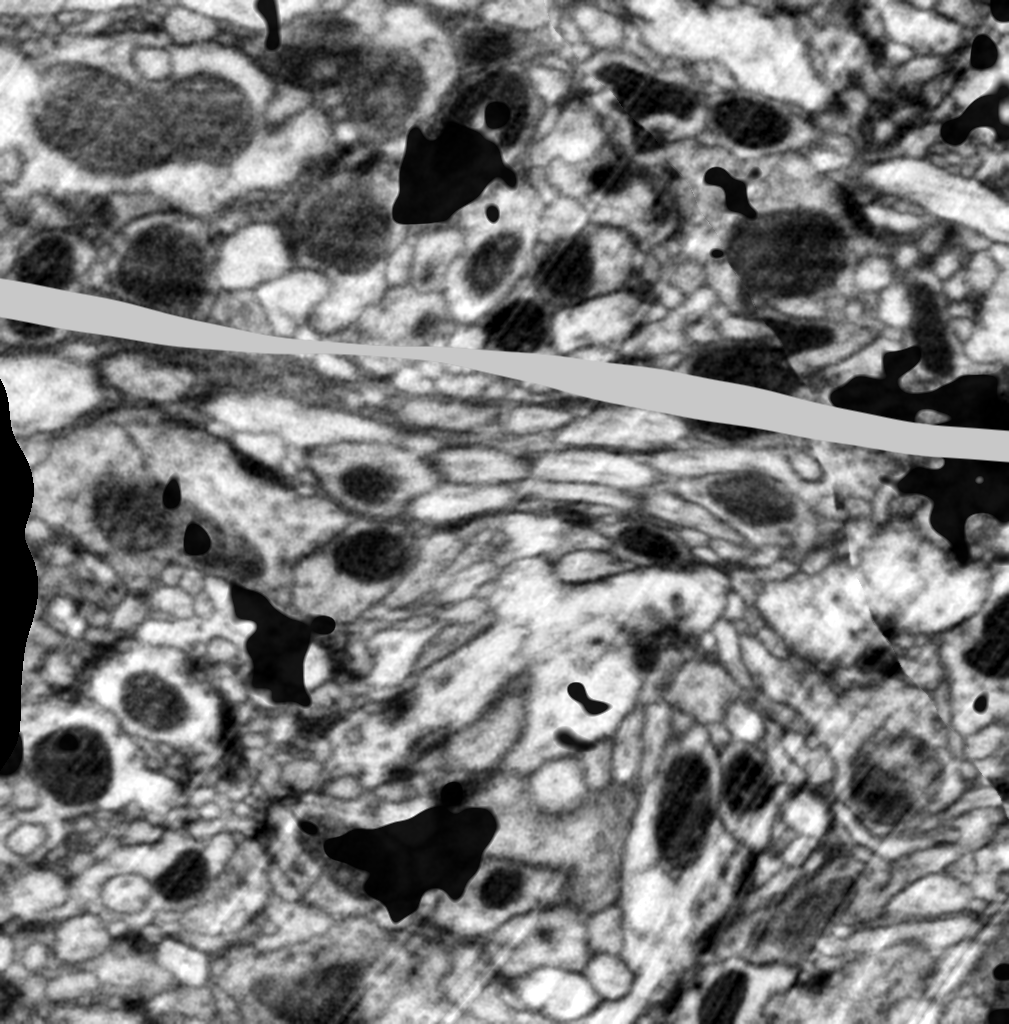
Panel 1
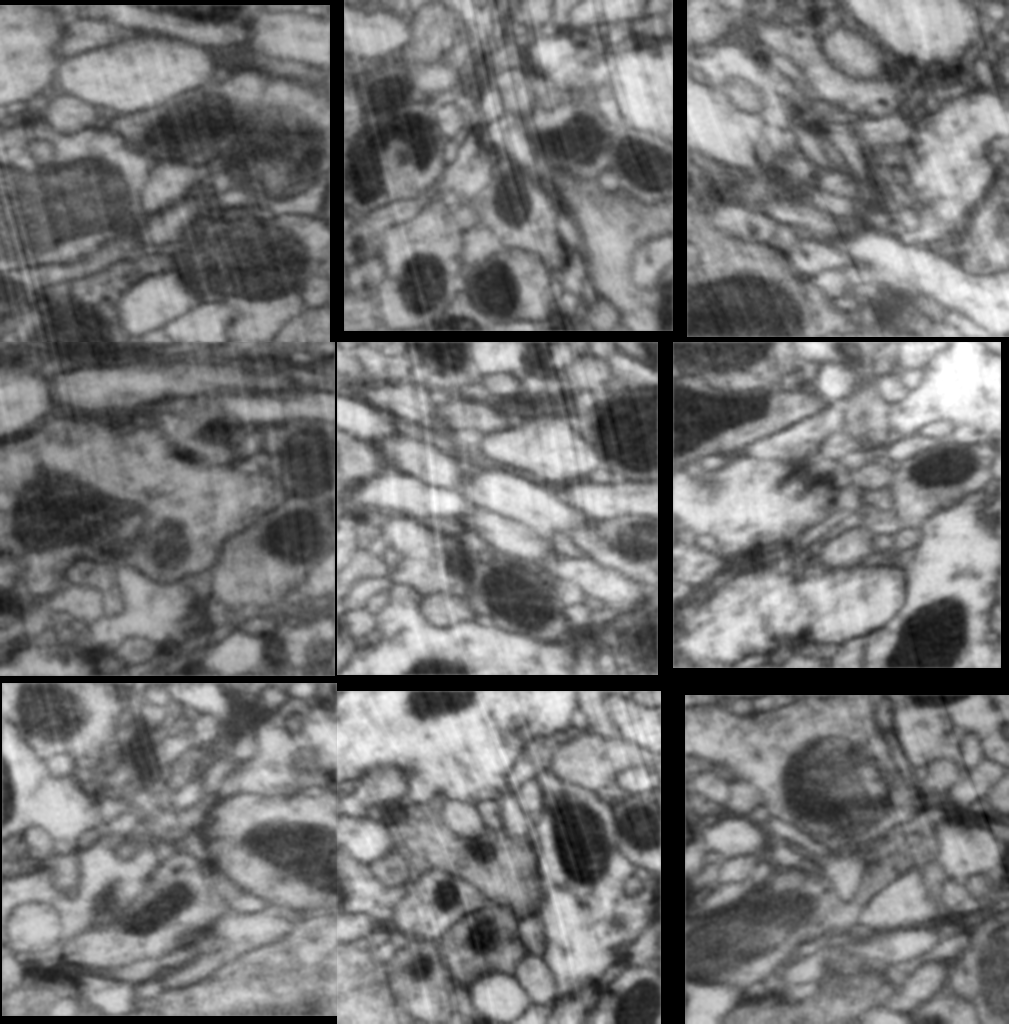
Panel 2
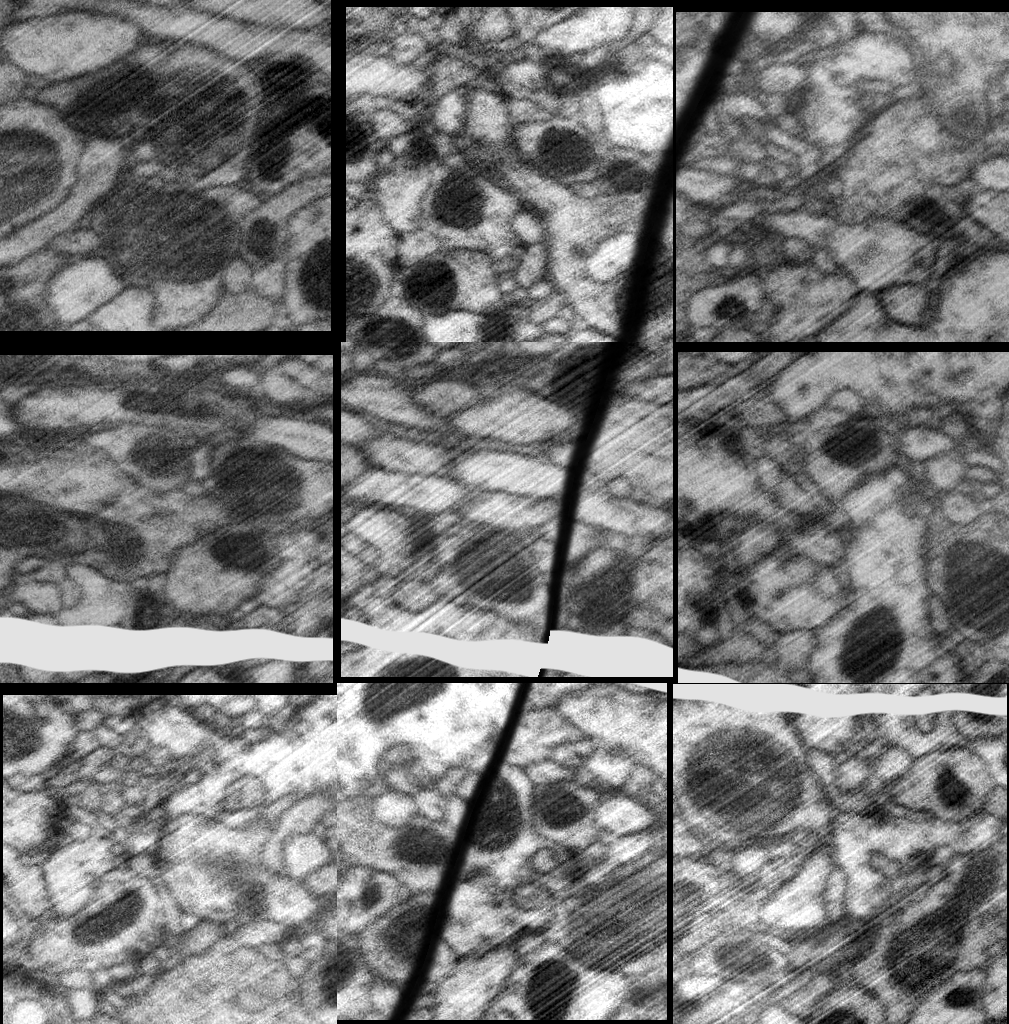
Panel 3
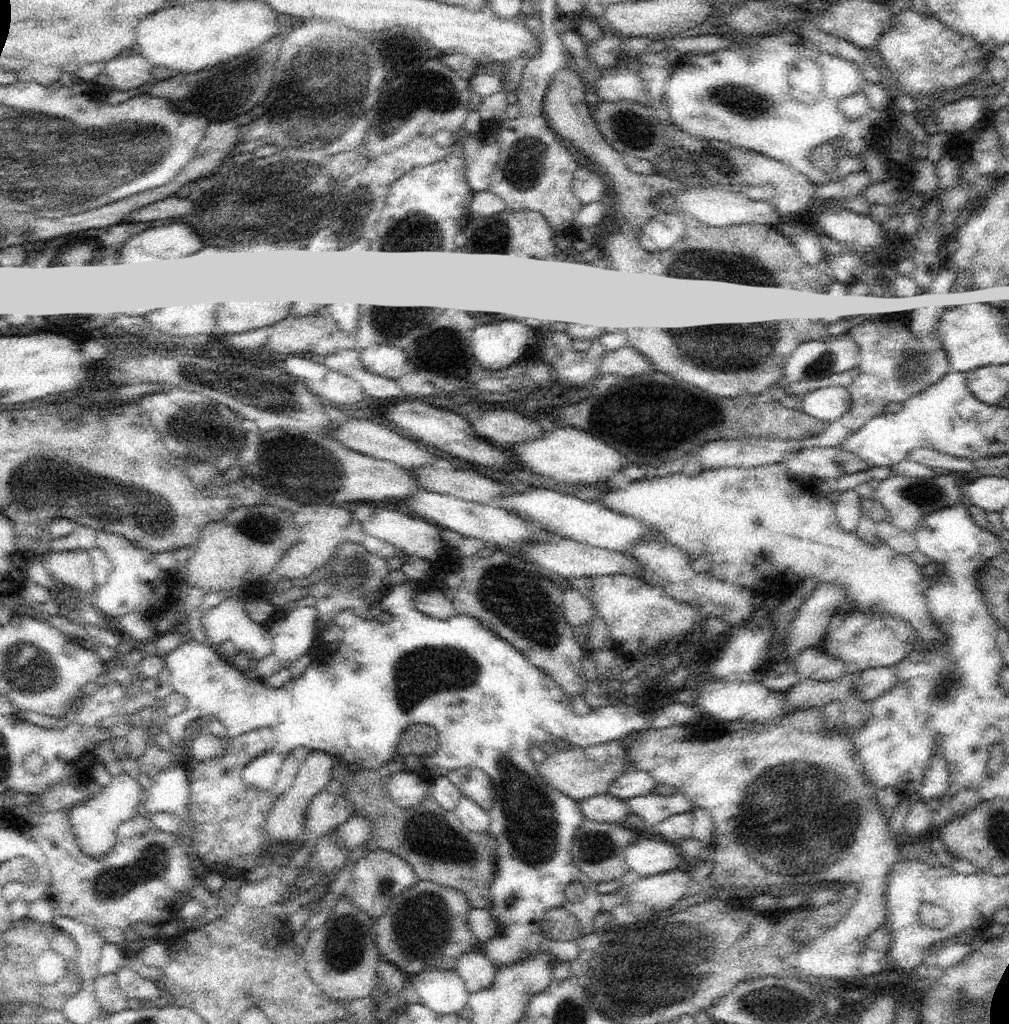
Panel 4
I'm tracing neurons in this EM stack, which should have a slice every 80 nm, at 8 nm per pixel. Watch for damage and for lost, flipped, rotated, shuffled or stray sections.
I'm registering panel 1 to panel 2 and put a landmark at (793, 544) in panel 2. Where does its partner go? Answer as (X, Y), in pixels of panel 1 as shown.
(877, 512)

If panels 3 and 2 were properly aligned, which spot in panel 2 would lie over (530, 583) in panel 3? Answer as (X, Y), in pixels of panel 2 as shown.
(555, 618)

